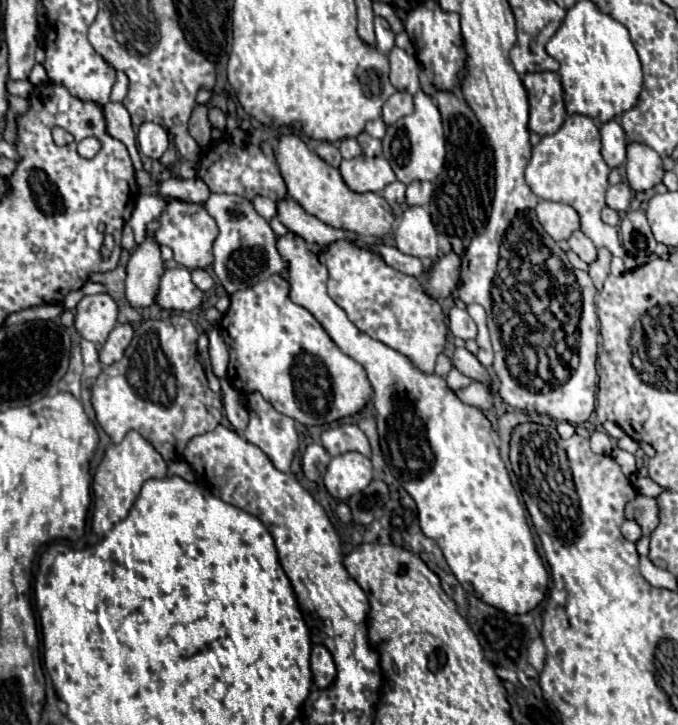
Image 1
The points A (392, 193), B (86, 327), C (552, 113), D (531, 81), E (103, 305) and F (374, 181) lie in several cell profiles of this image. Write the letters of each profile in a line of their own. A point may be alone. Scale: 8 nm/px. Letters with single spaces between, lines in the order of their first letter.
A
B E
C D
F

